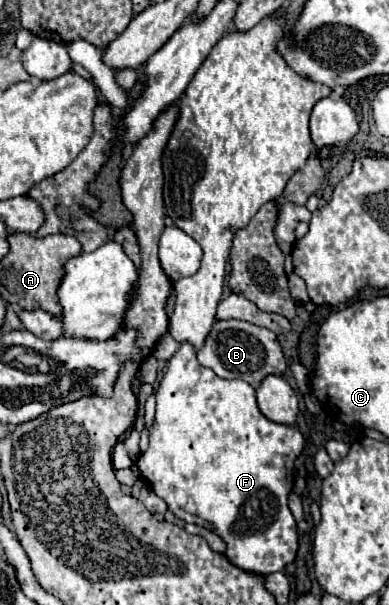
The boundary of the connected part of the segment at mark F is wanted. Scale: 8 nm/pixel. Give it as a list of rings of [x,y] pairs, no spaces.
[[[182,344],[180,350],[168,360],[168,368],[166,374],[158,386],[158,390],[154,392],[156,398],[156,418],[154,418],[154,426],[150,428],[150,446],[148,450],[138,458],[138,468],[140,474],[144,476],[144,480],[150,482],[152,490],[156,492],[156,496],[160,496],[166,504],[168,510],[174,512],[176,518],[190,522],[196,518],[196,524],[206,524],[210,526],[226,544],[226,552],[224,556],[228,556],[228,560],[232,564],[236,564],[242,570],[254,570],[260,574],[268,574],[268,572],[284,572],[286,564],[290,564],[296,558],[296,550],[298,550],[298,534],[296,534],[296,522],[294,516],[288,508],[288,494],[294,486],[294,460],[298,458],[298,454],[304,448],[304,438],[298,432],[296,426],[284,426],[284,424],[276,424],[272,420],[268,420],[256,406],[256,390],[244,382],[244,380],[224,380],[220,376],[216,376],[210,368],[204,368],[198,360],[196,360],[196,350],[190,344]]]

